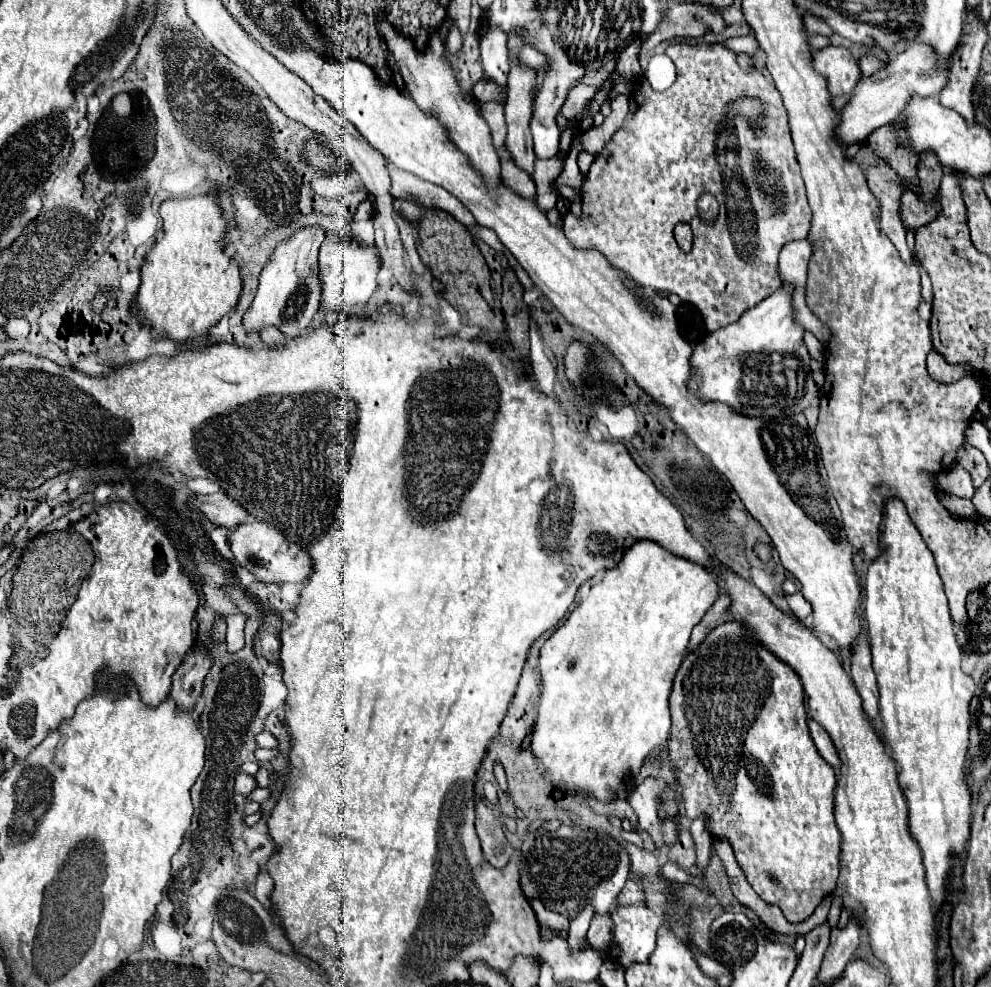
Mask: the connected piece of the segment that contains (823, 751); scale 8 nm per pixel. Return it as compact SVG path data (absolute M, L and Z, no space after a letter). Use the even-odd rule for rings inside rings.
M809 718L807 720L809 722L809 730L811 730L811 738L813 738L813 742L815 742L815 746L817 746L817 752L821 754L821 758L827 762L827 764L831 764L833 768L835 768L835 772L839 770L839 756L837 756L837 750L835 750L835 746L833 746L833 742L831 742L831 738L829 738L829 734L813 720L813 718Z

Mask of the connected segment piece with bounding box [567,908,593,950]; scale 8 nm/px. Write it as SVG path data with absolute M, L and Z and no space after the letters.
M585 908L585 912L581 912L575 920L571 920L571 928L569 928L569 936L567 936L567 942L569 942L569 948L571 950L585 950L581 942L587 936L591 918L593 918L591 908Z

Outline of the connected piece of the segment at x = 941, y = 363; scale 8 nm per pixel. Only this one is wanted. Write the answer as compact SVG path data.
M931 352L927 356L927 368L929 368L929 376L937 382L945 382L951 384L955 380L961 380L965 376L971 376L971 368L969 366L951 366L947 364L937 352Z

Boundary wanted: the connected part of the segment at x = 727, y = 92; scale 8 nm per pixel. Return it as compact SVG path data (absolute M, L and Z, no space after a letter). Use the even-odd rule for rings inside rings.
M681 42L669 46L665 52L677 68L675 84L665 92L655 92L649 82L643 82L641 90L637 88L625 122L595 158L583 182L583 220L577 220L569 212L563 218L563 230L579 250L595 248L613 268L631 276L641 288L673 292L683 302L695 304L705 318L707 330L713 332L737 322L745 310L757 306L781 286L777 274L779 250L785 242L807 236L811 208L807 204L789 122L771 122L771 118L787 114L775 86L759 70L743 72L735 62L735 54L721 44ZM737 96L755 96L767 106L765 116L755 122L759 138L755 138L747 120L727 112L727 102ZM701 192L715 194L721 204L715 226L703 226L697 214L693 214L693 204ZM677 222L687 222L693 228L693 250L689 254L683 254L673 238Z

